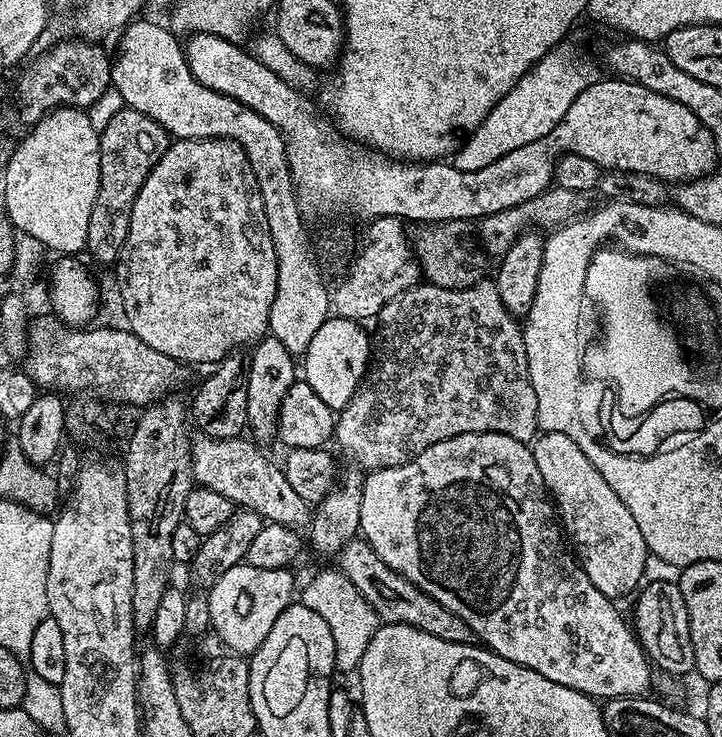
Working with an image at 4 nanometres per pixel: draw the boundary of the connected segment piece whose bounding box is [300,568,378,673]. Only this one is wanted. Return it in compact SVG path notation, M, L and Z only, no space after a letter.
M337 569L324 570L318 573L306 586L300 596L300 602L307 609L313 610L326 621L334 639L335 666L339 673L357 671L362 655L369 646L370 638L378 627L376 611L370 606L357 587Z

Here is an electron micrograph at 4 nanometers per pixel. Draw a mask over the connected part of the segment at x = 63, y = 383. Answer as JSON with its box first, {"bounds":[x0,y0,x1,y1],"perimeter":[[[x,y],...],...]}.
{"bounds":[26,314,193,406],"perimeter":[[[55,314],[48,316],[33,315],[27,323],[26,371],[29,378],[36,383],[37,389],[55,390],[65,394],[95,394],[105,401],[121,400],[124,404],[140,404],[147,406],[173,395],[179,384],[184,384],[191,378],[193,369],[179,360],[166,354],[158,354],[154,346],[146,346],[142,338],[138,338],[127,327],[94,328],[81,330],[79,327],[69,327]]]}

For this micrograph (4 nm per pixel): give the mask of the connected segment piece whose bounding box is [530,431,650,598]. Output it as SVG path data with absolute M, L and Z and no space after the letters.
M541 431L531 441L530 447L534 462L538 462L538 474L542 474L542 482L548 487L556 515L567 539L574 545L586 578L590 578L602 594L613 598L631 597L641 587L646 558L650 553L642 538L642 530L638 530L638 522L634 522L622 498L610 490L610 482L594 470L594 462L582 454L574 438Z

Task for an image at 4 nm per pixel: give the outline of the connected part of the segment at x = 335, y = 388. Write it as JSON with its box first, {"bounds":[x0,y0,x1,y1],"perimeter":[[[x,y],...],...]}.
{"bounds":[302,314,372,410],"perimeter":[[[332,314],[322,322],[310,339],[308,349],[302,355],[302,378],[334,410],[347,406],[350,398],[360,389],[368,361],[372,354],[372,340],[364,333],[365,325],[355,320],[347,320]]]}

